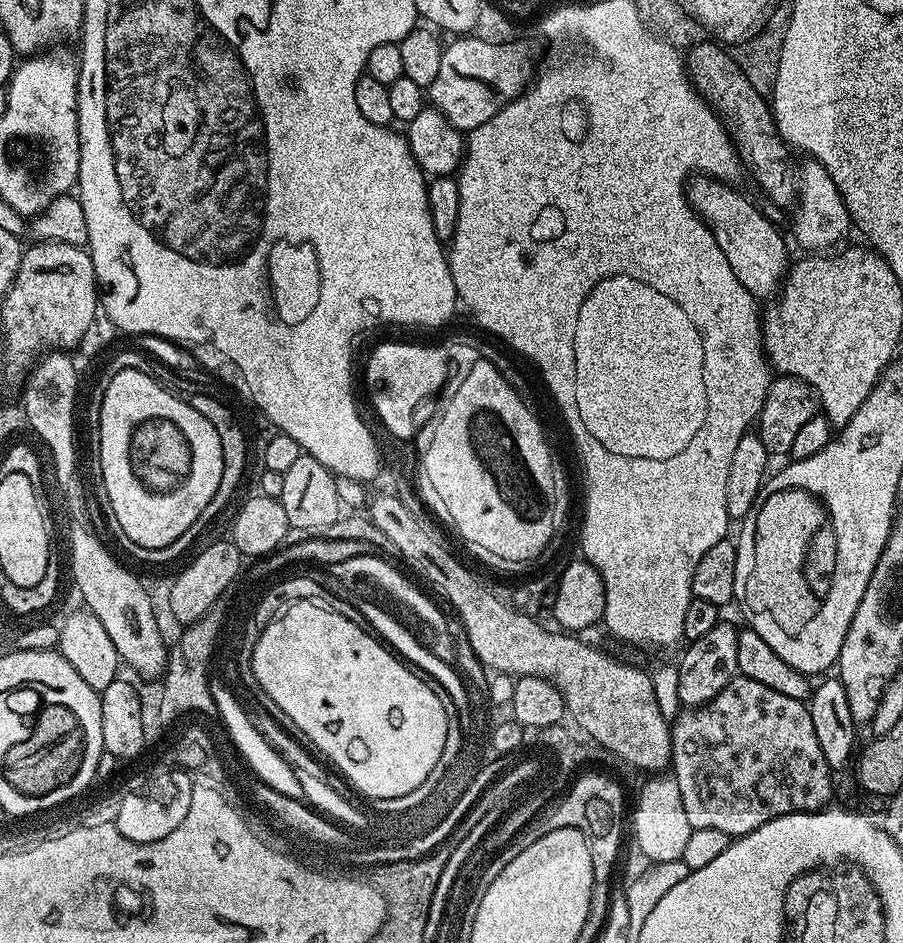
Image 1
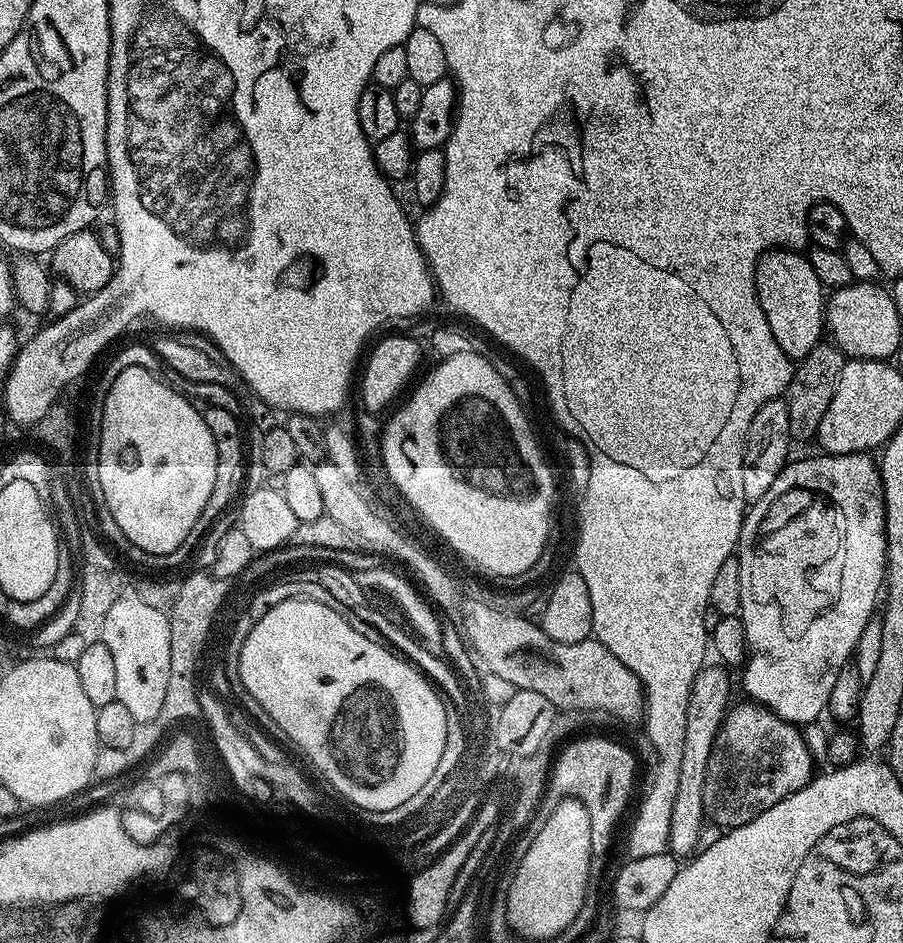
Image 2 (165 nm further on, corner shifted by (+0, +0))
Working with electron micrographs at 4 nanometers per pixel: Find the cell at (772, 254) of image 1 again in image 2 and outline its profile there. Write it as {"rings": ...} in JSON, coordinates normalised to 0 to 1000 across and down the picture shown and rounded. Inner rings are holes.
{"rings":[[[852,265],[837,280],[837,311],[848,333],[853,354],[866,367],[874,382],[885,384],[890,378],[909,364],[915,352],[913,328],[915,326],[915,306],[906,299],[901,282],[896,273],[882,265]]]}

